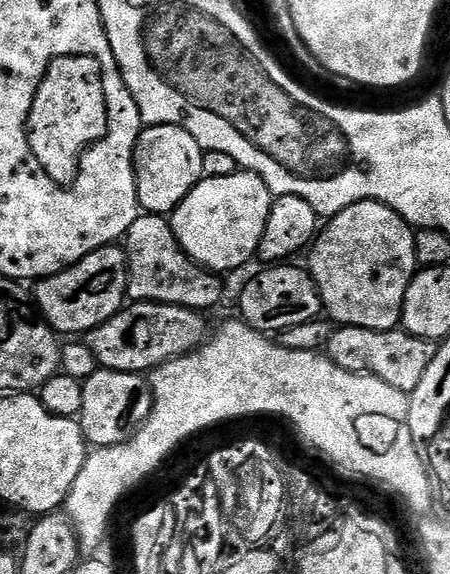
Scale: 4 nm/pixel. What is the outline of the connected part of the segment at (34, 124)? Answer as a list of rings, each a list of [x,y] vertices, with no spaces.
[[[62,56],[54,60],[37,88],[26,124],[29,147],[50,181],[62,188],[72,186],[84,152],[106,137],[108,125],[101,63],[91,56]]]

